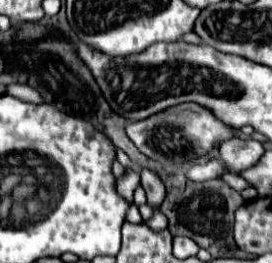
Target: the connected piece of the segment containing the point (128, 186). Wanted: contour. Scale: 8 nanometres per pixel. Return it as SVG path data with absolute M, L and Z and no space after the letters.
M126 169L126 173L116 179L116 189L118 189L118 195L122 195L128 203L132 203L132 195L134 195L134 189L140 185L140 175L132 169Z

